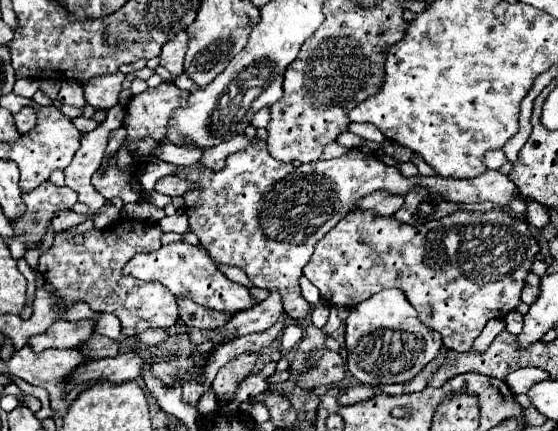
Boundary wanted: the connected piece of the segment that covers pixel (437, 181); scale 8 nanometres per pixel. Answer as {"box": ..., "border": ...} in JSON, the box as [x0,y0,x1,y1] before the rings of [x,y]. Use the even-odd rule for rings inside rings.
{"box":[178,140,516,320],"border":[[[254,140],[246,150],[240,150],[236,154],[230,154],[226,158],[226,166],[218,172],[212,168],[206,168],[202,162],[196,162],[192,166],[180,166],[178,176],[192,182],[194,188],[184,194],[184,210],[190,220],[190,232],[194,232],[200,240],[200,244],[208,250],[216,266],[238,266],[242,268],[250,282],[258,288],[278,290],[282,296],[284,312],[294,318],[302,320],[310,314],[310,304],[302,298],[298,280],[302,276],[302,268],[310,260],[314,252],[314,244],[330,230],[334,224],[338,224],[340,218],[344,218],[348,212],[356,208],[356,202],[364,196],[386,190],[392,196],[406,196],[410,190],[424,188],[428,192],[440,194],[448,202],[492,202],[496,206],[508,206],[510,198],[516,194],[514,182],[500,174],[498,170],[488,170],[478,178],[472,180],[456,180],[456,178],[442,178],[442,176],[402,176],[398,168],[386,166],[382,160],[378,160],[374,154],[364,154],[358,148],[352,148],[340,158],[332,160],[316,160],[312,164],[284,164],[276,158],[272,158],[266,150],[264,140]]]}

